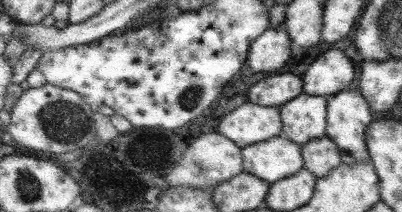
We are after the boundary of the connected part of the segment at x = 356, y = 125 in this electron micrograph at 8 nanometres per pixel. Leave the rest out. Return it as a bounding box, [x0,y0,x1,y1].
[325,89,375,166]

